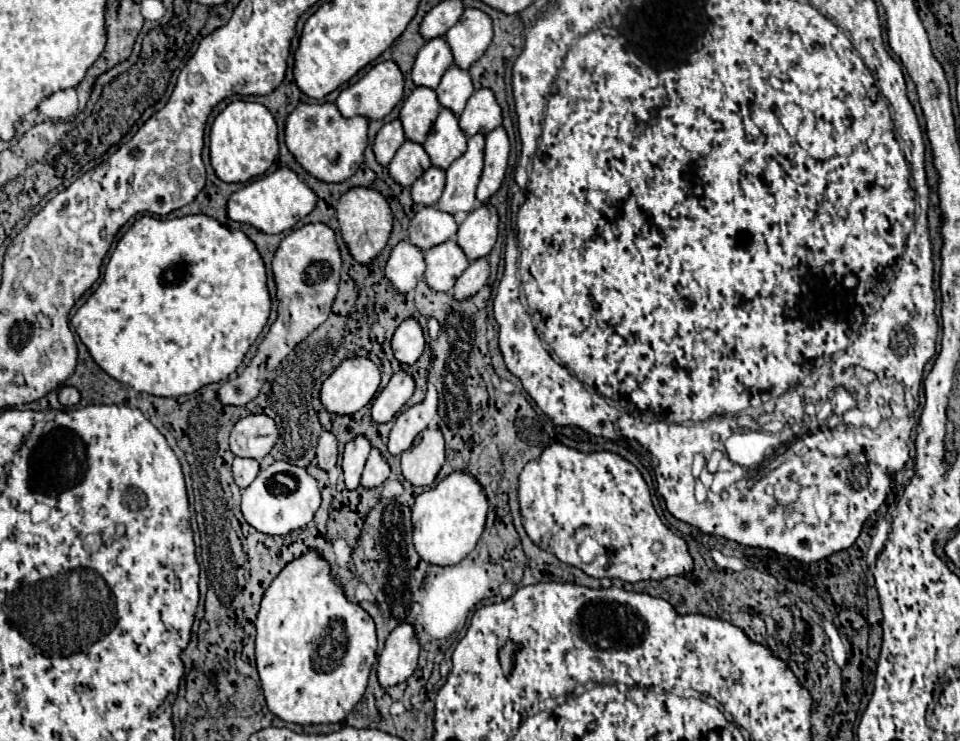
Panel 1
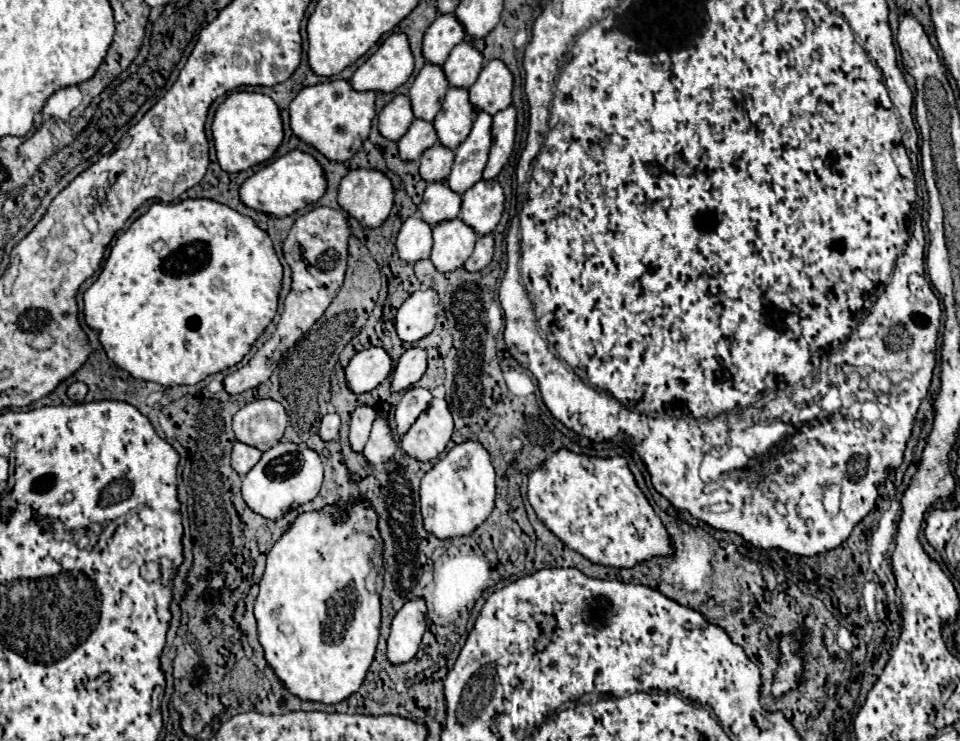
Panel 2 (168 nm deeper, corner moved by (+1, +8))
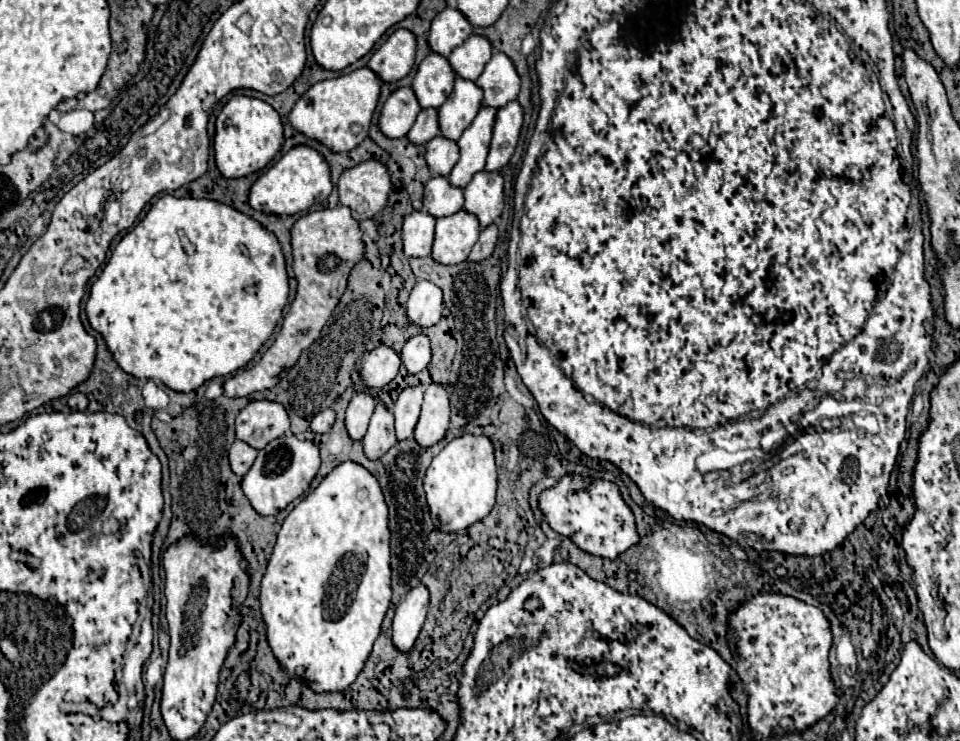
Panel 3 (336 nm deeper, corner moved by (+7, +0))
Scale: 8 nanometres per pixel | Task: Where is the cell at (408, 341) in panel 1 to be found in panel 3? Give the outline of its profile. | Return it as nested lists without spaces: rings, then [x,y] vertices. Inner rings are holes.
[[[418,281],[408,297],[408,317],[420,327],[430,327],[442,317],[442,289],[432,281]]]

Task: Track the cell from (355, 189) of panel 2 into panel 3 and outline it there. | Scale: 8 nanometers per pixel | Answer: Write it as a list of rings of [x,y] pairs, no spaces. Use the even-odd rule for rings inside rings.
[[[376,159],[346,169],[338,181],[340,205],[350,207],[358,221],[378,215],[388,201],[390,189],[388,167]]]

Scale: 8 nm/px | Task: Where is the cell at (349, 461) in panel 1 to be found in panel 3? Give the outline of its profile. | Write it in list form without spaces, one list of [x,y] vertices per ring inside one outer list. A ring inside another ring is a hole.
[[[358,391],[352,397],[352,401],[346,409],[346,429],[348,429],[352,439],[362,439],[364,437],[374,407],[376,407],[376,399],[366,391]]]

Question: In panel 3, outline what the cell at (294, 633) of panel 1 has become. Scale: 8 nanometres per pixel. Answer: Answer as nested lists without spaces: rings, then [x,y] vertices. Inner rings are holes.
[[[344,461],[344,463],[336,465],[322,479],[322,483],[290,511],[290,515],[282,523],[282,529],[278,533],[278,541],[276,541],[272,557],[268,561],[268,569],[266,569],[266,575],[262,579],[262,589],[260,589],[260,605],[262,605],[262,617],[264,617],[264,623],[266,623],[266,631],[268,631],[268,643],[274,651],[276,659],[282,663],[282,667],[286,667],[286,671],[290,671],[290,675],[302,677],[304,681],[308,681],[312,691],[318,691],[318,693],[322,693],[322,691],[344,691],[346,687],[350,687],[350,683],[354,683],[354,679],[358,677],[358,671],[362,671],[362,663],[368,659],[368,655],[372,651],[372,645],[374,645],[374,641],[380,633],[382,619],[384,619],[386,611],[390,609],[390,599],[392,599],[390,581],[392,581],[392,569],[390,569],[388,505],[384,501],[382,487],[380,487],[378,479],[366,467],[362,467],[354,461]]]

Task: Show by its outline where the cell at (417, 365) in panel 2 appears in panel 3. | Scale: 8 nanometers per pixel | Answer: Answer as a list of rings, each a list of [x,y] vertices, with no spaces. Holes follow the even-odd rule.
[[[414,335],[402,347],[402,363],[410,375],[422,371],[432,359],[430,339],[426,335]]]

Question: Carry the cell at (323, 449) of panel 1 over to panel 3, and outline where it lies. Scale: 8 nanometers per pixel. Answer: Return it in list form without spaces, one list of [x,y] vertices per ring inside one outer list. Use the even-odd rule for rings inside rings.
[[[332,409],[320,411],[318,415],[314,415],[314,419],[310,423],[314,433],[328,433],[332,429],[332,425],[334,425],[334,411]]]

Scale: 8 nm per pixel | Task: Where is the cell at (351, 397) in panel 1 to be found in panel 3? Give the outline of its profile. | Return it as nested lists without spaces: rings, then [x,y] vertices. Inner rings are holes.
[[[380,345],[364,357],[360,377],[366,383],[366,387],[380,389],[380,387],[388,385],[398,375],[400,365],[402,365],[400,355],[392,347]]]

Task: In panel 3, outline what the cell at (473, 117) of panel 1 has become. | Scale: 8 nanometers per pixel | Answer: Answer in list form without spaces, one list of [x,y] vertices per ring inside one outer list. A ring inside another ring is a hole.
[[[496,51],[492,55],[492,59],[484,67],[476,83],[484,89],[482,105],[490,105],[498,109],[514,101],[520,91],[520,75],[514,67],[514,61],[502,51]]]

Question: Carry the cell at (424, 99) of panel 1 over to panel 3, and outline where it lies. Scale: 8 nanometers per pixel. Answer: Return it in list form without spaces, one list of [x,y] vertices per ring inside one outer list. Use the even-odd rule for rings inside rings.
[[[430,53],[418,65],[412,89],[424,109],[440,107],[446,101],[446,93],[452,91],[454,79],[456,79],[456,73],[446,61],[446,57],[438,53]]]

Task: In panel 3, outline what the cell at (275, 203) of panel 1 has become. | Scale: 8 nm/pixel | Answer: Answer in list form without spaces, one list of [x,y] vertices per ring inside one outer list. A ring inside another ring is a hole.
[[[296,145],[292,147],[280,161],[276,161],[250,189],[250,205],[264,213],[276,215],[296,215],[300,211],[310,209],[316,203],[326,201],[332,191],[330,181],[330,165],[324,155],[312,147]]]

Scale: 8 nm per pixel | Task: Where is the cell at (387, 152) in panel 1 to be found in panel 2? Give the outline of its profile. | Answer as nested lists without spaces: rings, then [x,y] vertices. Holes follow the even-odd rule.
[[[398,95],[378,115],[378,129],[380,129],[382,137],[386,137],[390,141],[398,141],[408,131],[412,121],[414,121],[414,115],[412,115],[408,97]]]

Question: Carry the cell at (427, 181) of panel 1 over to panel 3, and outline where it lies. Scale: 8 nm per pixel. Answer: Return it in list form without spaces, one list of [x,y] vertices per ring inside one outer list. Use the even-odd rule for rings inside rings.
[[[436,135],[426,143],[426,161],[434,175],[448,175],[456,165],[458,157],[458,143],[452,139]]]

